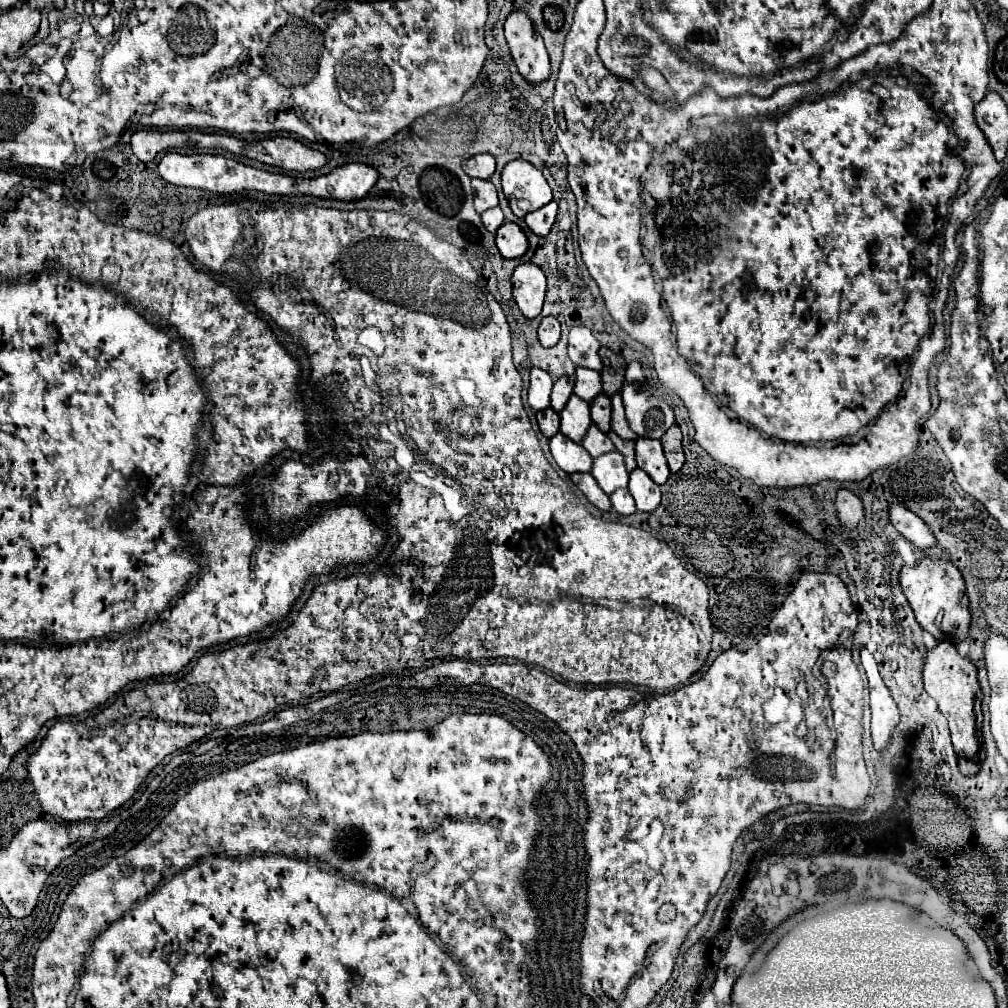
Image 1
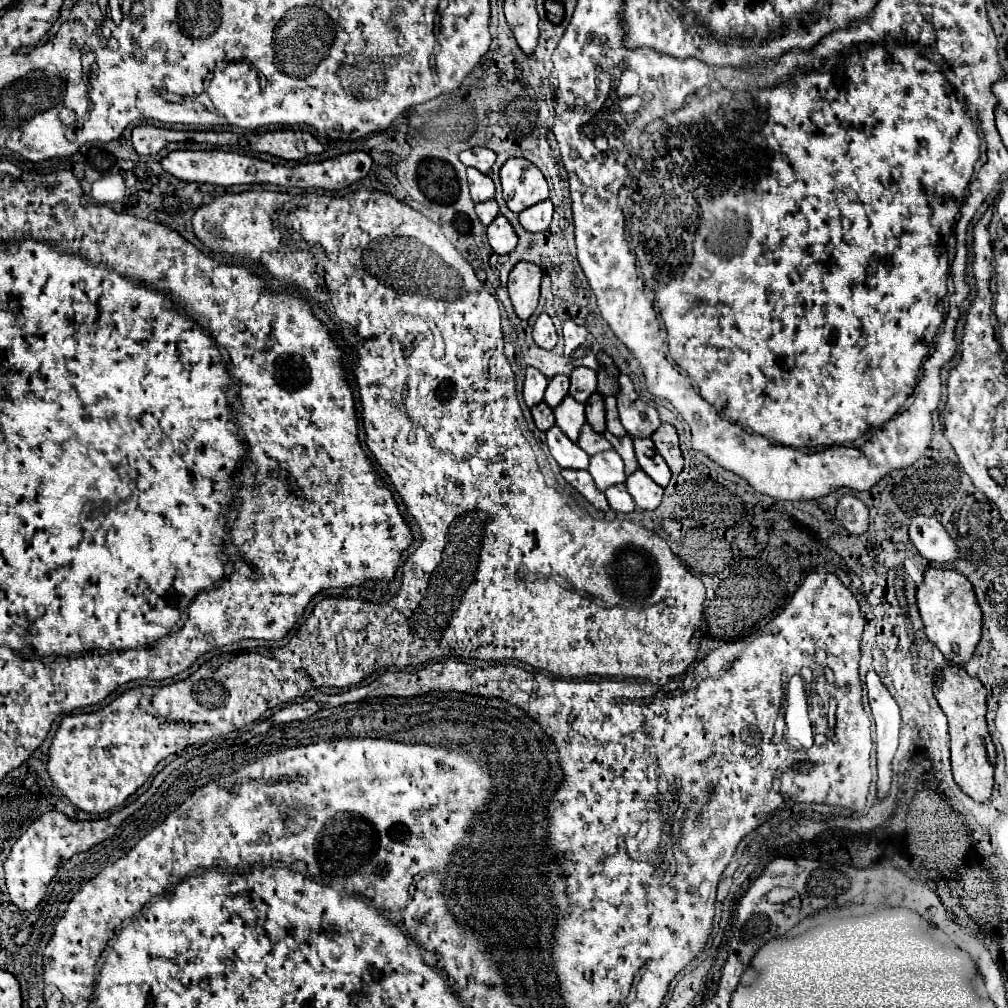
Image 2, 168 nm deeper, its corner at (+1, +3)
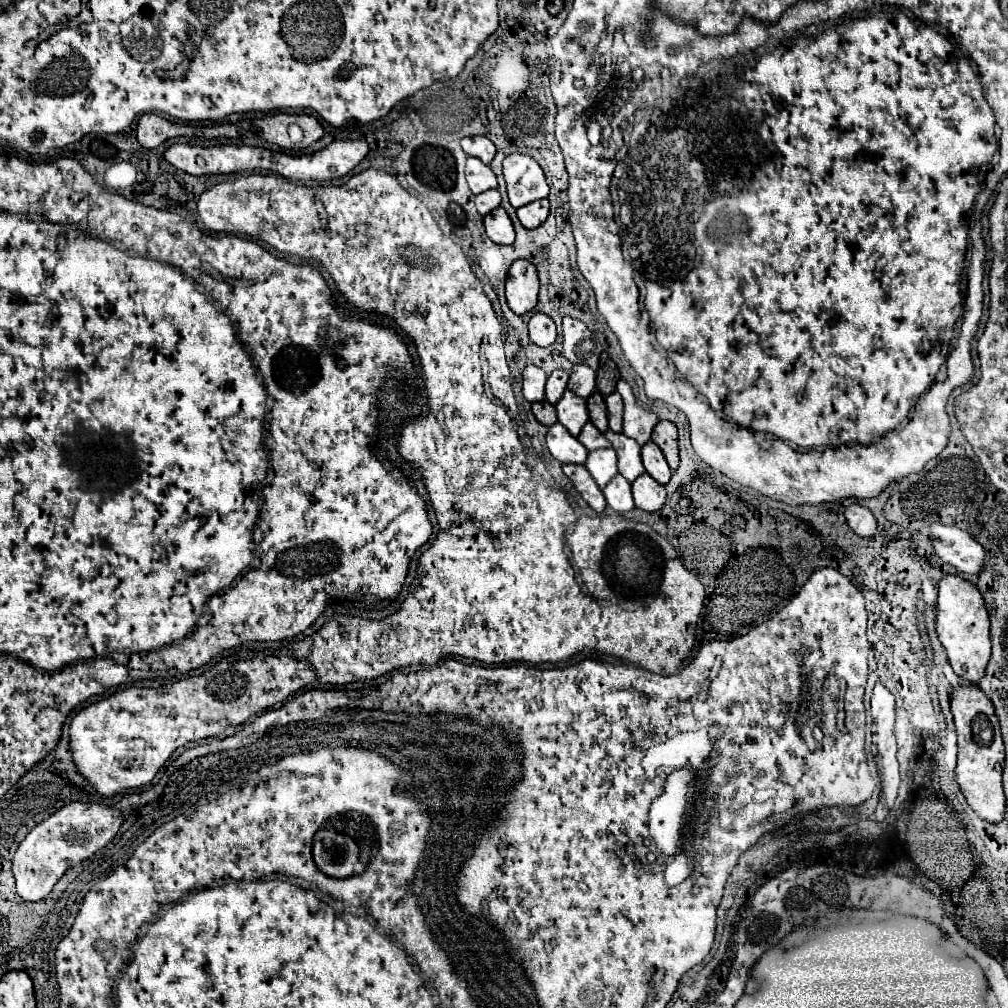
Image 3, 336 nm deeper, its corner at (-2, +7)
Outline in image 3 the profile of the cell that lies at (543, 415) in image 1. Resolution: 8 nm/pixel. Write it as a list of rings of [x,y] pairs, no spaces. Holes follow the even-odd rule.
[[[537,401],[535,405],[533,405],[533,415],[537,417],[537,421],[539,423],[543,423],[543,425],[553,425],[553,423],[557,423],[557,413],[555,413],[555,407],[551,405],[551,403],[547,403],[547,401]]]

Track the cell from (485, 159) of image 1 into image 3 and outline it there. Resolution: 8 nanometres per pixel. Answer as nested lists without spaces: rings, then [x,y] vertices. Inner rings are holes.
[[[467,137],[461,139],[461,147],[469,157],[481,159],[485,165],[489,165],[495,157],[495,145],[487,137]]]

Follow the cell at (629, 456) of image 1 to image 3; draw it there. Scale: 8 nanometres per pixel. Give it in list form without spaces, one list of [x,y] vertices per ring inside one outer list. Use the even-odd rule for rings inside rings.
[[[605,431],[605,437],[611,441],[613,449],[617,451],[619,473],[625,479],[635,481],[641,473],[645,473],[645,467],[641,463],[641,445],[639,443],[635,443],[627,435],[615,433],[615,431]]]

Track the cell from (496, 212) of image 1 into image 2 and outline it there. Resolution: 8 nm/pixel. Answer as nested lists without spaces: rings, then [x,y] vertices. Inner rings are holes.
[[[490,199],[486,203],[476,203],[476,213],[484,225],[490,225],[498,215],[498,203],[494,199]]]

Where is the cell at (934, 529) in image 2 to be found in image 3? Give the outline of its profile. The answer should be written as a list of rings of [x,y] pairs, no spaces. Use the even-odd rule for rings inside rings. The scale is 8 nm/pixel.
[[[931,523],[929,537],[941,561],[953,565],[957,571],[965,571],[965,573],[981,571],[985,553],[979,553],[979,543],[969,533],[951,525]]]

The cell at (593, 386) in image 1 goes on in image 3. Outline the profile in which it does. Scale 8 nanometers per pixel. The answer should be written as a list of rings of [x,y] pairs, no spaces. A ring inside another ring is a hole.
[[[573,365],[569,377],[569,389],[587,399],[595,391],[595,371],[589,365]]]

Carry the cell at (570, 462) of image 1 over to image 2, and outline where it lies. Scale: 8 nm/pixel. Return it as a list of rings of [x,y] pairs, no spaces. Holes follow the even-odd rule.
[[[558,427],[546,431],[546,445],[560,467],[568,469],[586,469],[588,467],[588,453],[582,451],[576,443],[572,443]]]

